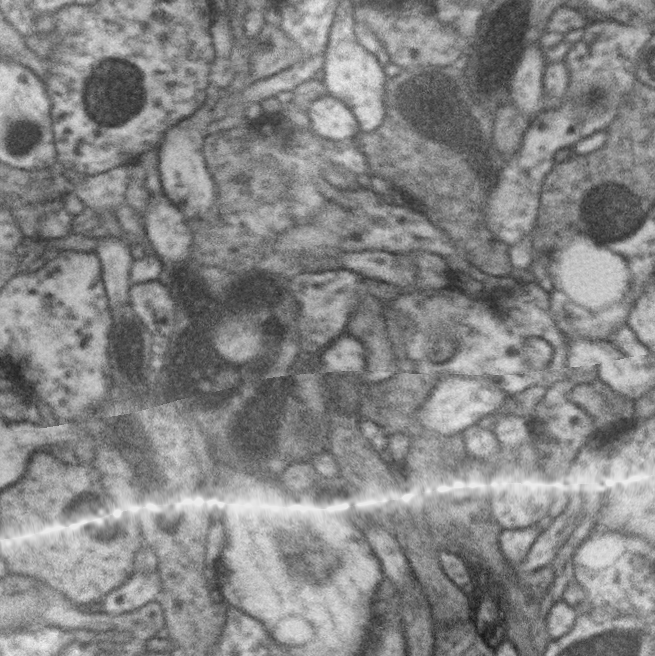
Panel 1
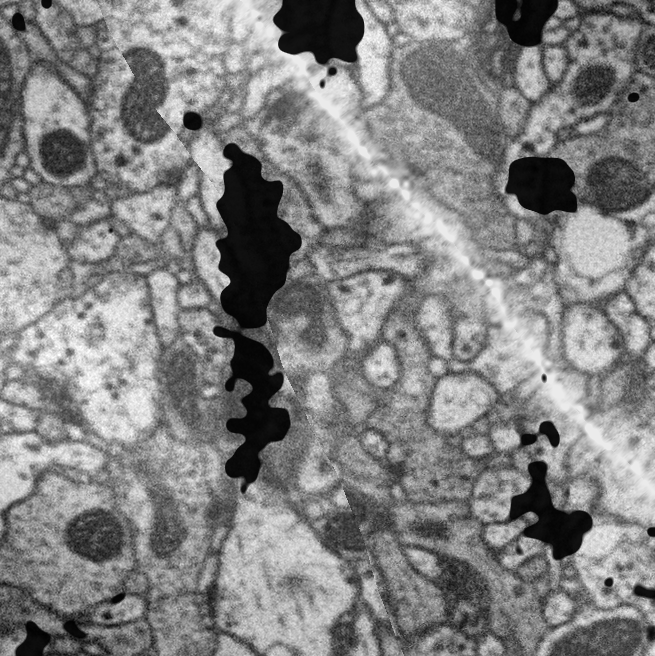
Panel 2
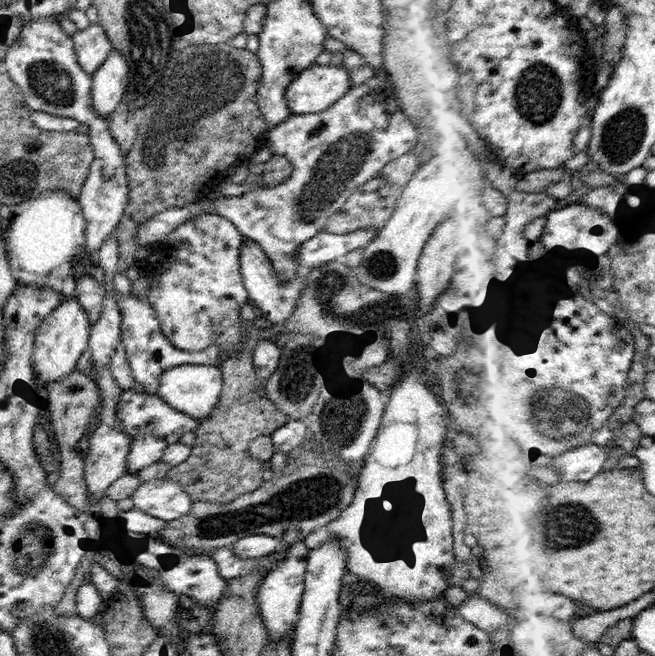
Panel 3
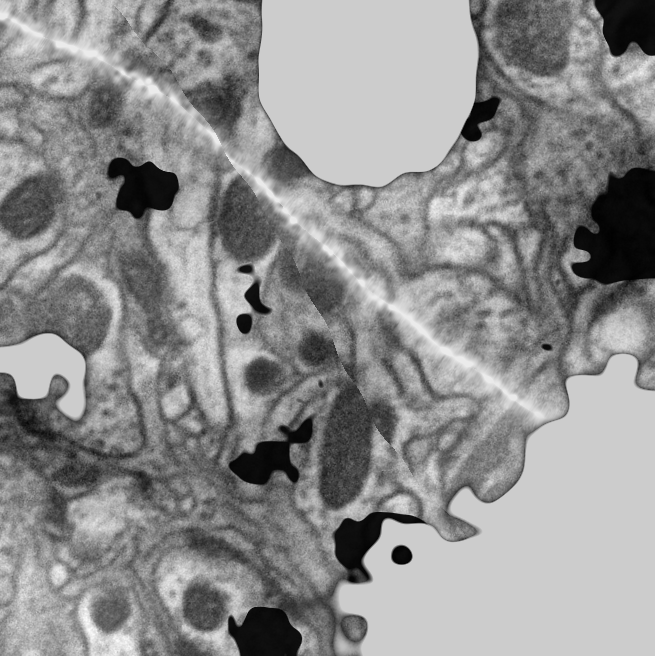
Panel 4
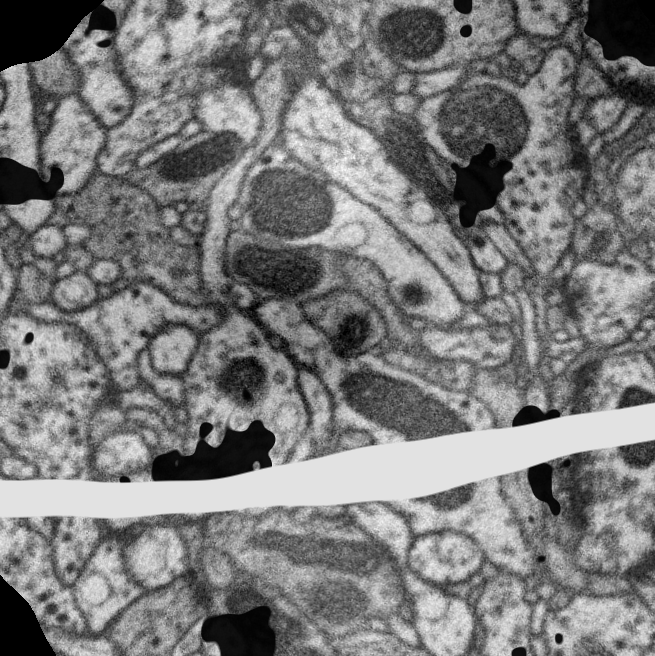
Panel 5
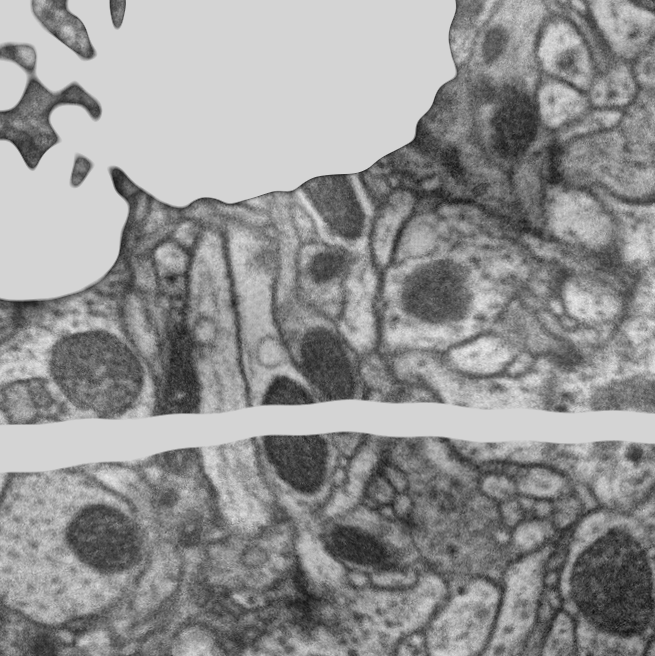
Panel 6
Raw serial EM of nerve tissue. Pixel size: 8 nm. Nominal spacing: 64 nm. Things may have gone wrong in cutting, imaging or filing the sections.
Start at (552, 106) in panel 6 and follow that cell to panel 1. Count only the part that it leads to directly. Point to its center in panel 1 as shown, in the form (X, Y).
(526, 81)

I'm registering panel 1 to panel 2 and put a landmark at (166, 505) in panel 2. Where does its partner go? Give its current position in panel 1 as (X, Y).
(151, 483)

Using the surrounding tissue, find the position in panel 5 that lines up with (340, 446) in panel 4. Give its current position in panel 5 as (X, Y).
(415, 411)

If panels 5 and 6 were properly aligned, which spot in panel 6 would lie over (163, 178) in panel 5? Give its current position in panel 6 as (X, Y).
(398, 550)

